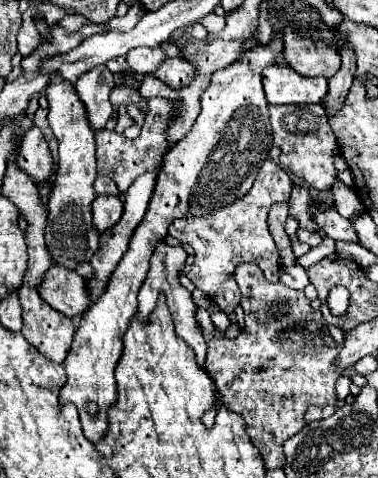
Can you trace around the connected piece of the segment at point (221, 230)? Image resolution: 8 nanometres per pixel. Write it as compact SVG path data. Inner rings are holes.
M267 158L261 166L261 172L253 184L253 188L235 204L221 208L215 214L207 214L207 218L183 218L175 220L169 226L169 234L181 242L187 242L195 250L195 262L183 268L183 274L203 290L225 314L231 314L239 306L239 288L233 278L235 266L243 262L257 264L269 282L279 280L279 252L269 234L267 214L271 204L287 202L291 194L293 182L289 174L271 158Z

